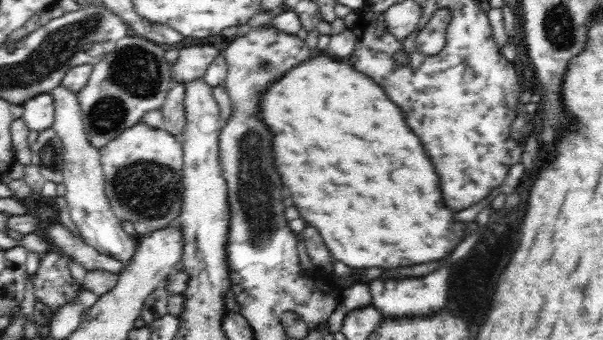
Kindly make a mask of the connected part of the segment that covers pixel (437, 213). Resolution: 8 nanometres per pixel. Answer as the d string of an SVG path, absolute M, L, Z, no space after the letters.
M316 56L310 61L300 63L296 69L290 69L286 73L286 77L280 83L276 83L264 95L262 113L264 113L264 121L268 121L268 127L274 131L274 153L276 153L278 173L280 173L282 181L284 181L284 185L288 187L288 191L292 195L292 201L298 207L300 215L310 225L318 227L318 231L320 231L320 235L322 235L322 239L324 239L324 243L330 249L334 259L346 263L348 267L384 267L384 269L390 269L390 267L400 267L400 265L404 267L404 265L418 265L418 263L438 261L438 259L446 257L450 251L454 251L454 247L460 241L464 241L466 223L456 221L454 211L444 207L440 179L436 175L434 163L428 159L428 155L424 151L424 145L422 145L420 137L416 137L416 133L408 127L402 109L388 99L384 89L378 87L372 79L364 77L362 73L358 73L352 66L332 61L328 56Z

